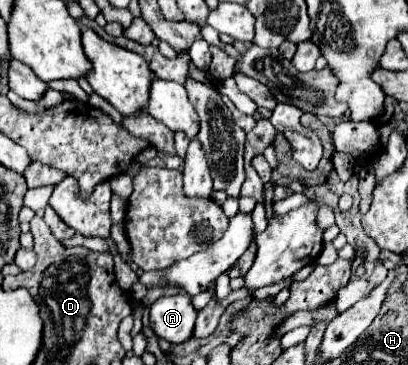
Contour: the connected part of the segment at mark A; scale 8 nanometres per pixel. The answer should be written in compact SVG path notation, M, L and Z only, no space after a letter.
M187 293L159 297L149 309L151 329L165 341L181 343L193 333L197 311L191 305Z

